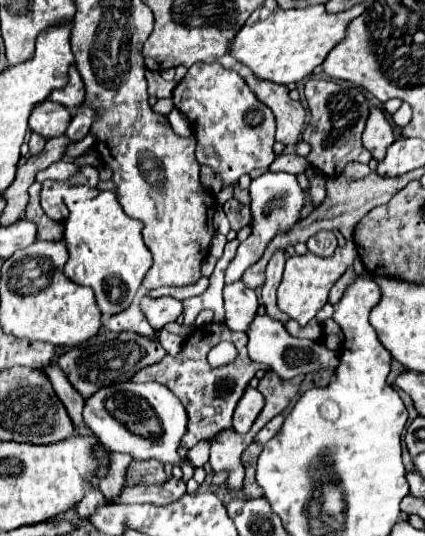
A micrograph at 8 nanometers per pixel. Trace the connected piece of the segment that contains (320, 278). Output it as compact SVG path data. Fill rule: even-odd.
M346 242L346 246L338 248L330 258L320 258L312 252L288 258L284 268L284 278L278 286L278 308L286 312L292 320L296 320L300 326L308 324L316 316L316 312L328 302L330 288L352 266L354 258L356 258L354 242Z

